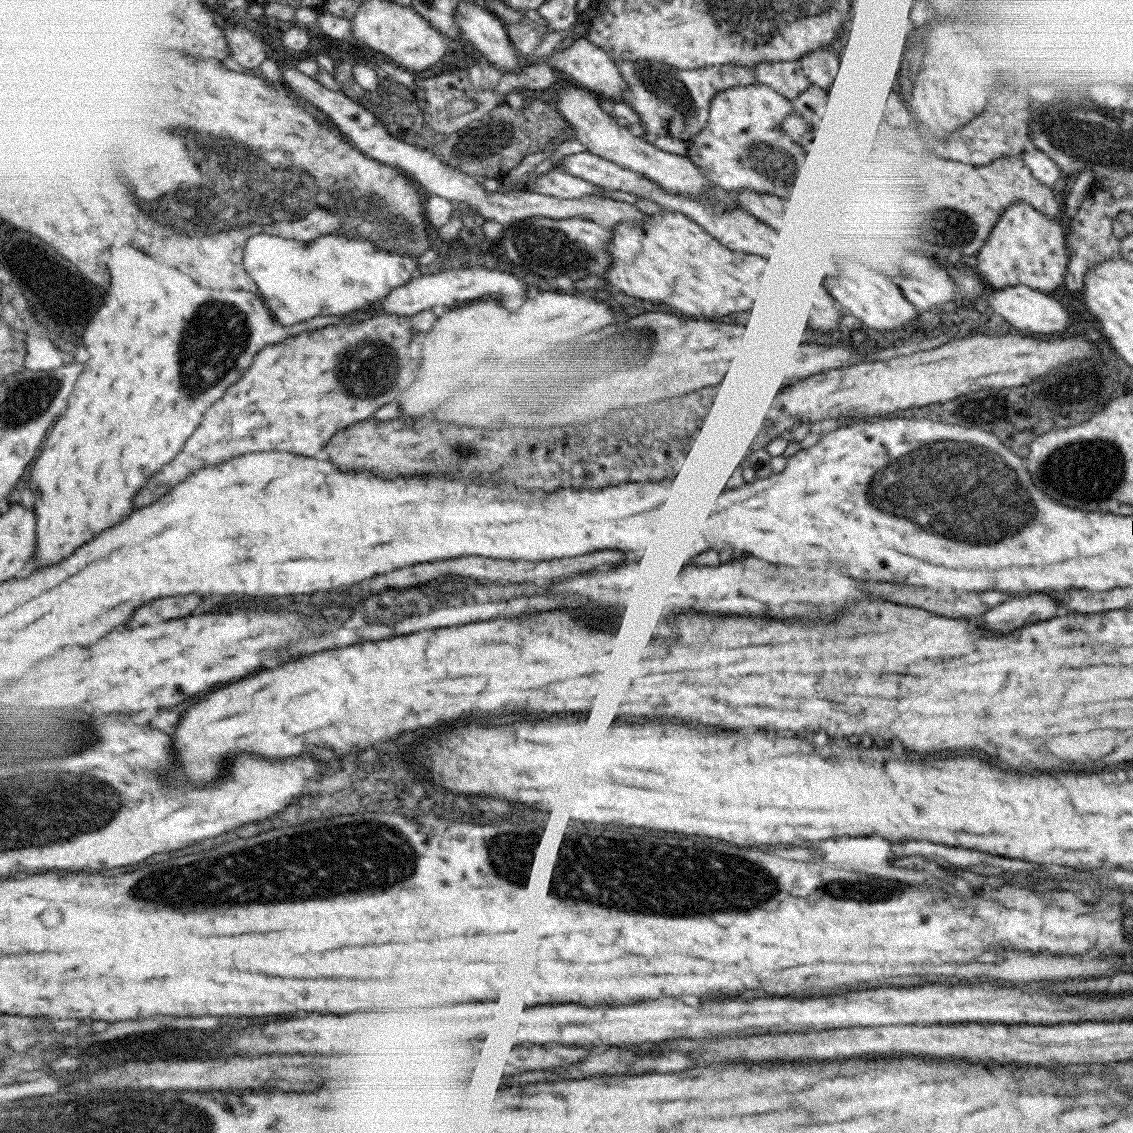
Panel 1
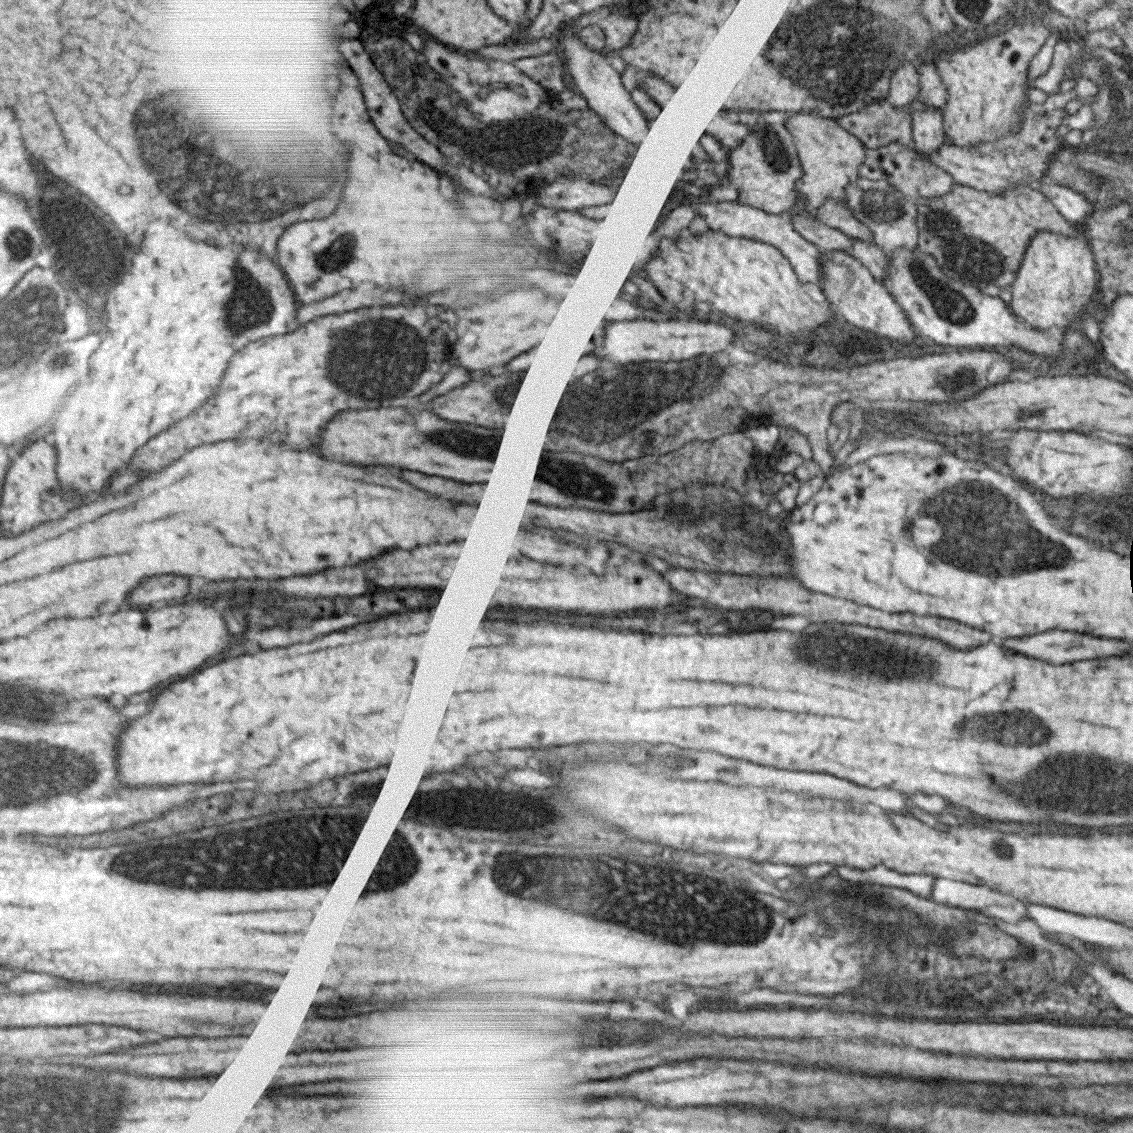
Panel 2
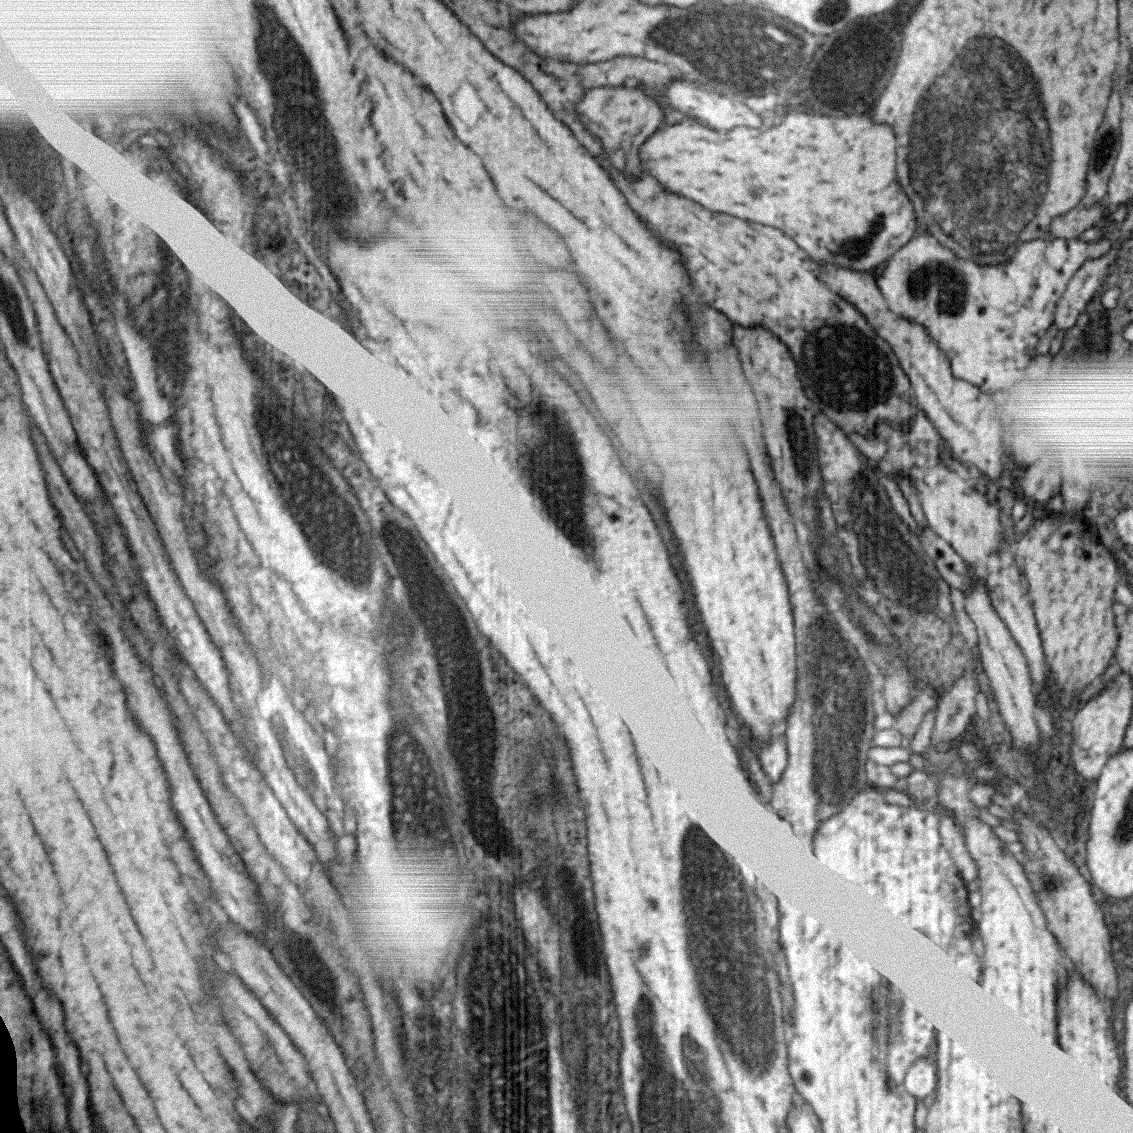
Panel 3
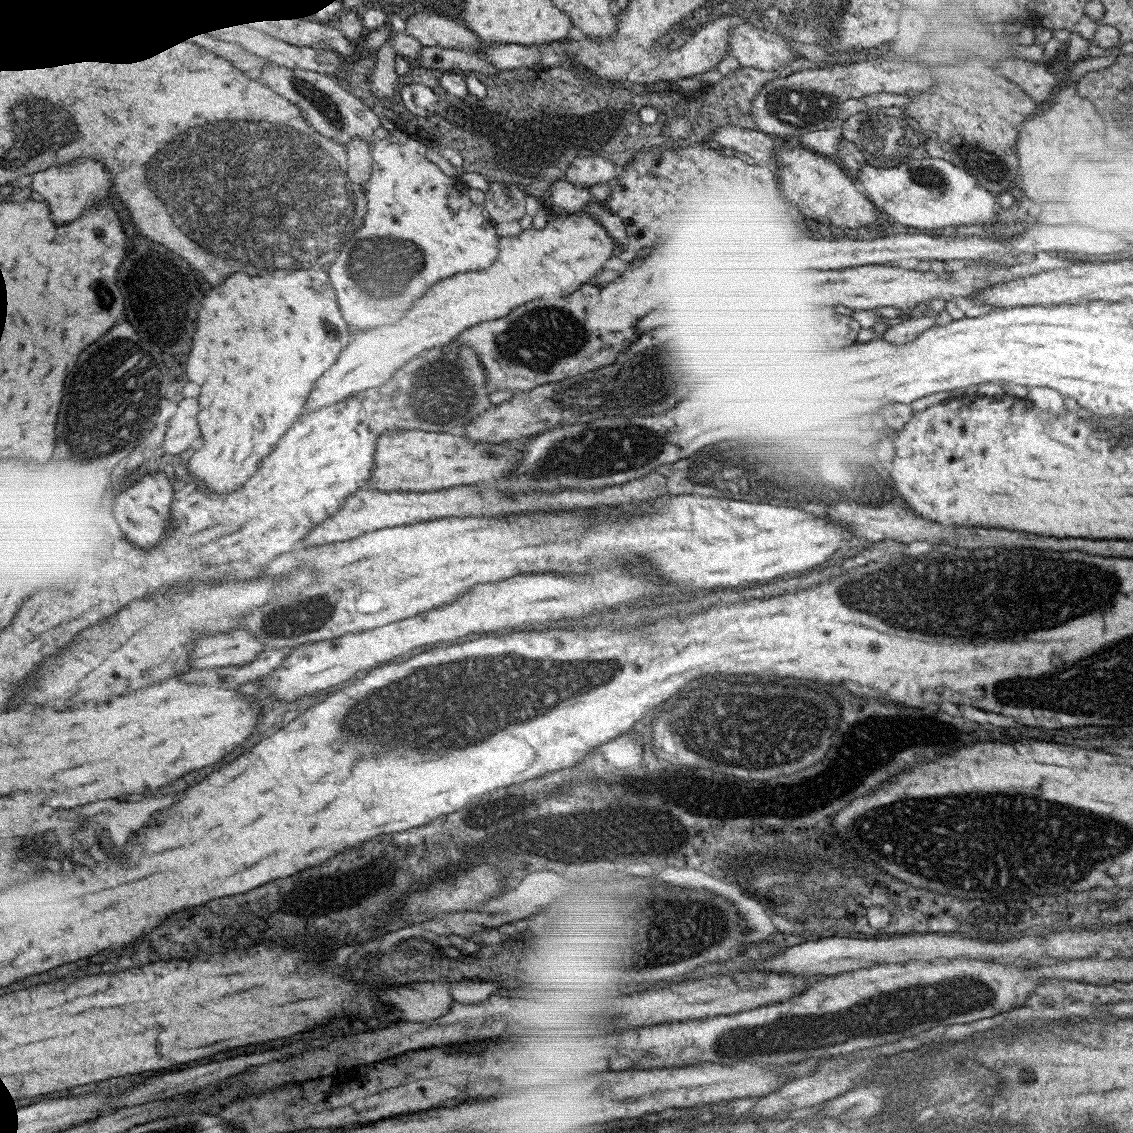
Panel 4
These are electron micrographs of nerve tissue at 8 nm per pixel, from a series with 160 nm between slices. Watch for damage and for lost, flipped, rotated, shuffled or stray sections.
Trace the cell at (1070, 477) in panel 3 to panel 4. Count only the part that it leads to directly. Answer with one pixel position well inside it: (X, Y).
(584, 171)

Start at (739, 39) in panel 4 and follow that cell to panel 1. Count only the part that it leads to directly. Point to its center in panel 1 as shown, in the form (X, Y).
(742, 148)

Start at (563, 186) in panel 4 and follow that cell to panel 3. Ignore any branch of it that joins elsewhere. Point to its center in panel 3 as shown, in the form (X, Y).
(1039, 483)

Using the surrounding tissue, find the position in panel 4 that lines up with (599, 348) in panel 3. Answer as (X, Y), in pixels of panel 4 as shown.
(378, 620)

